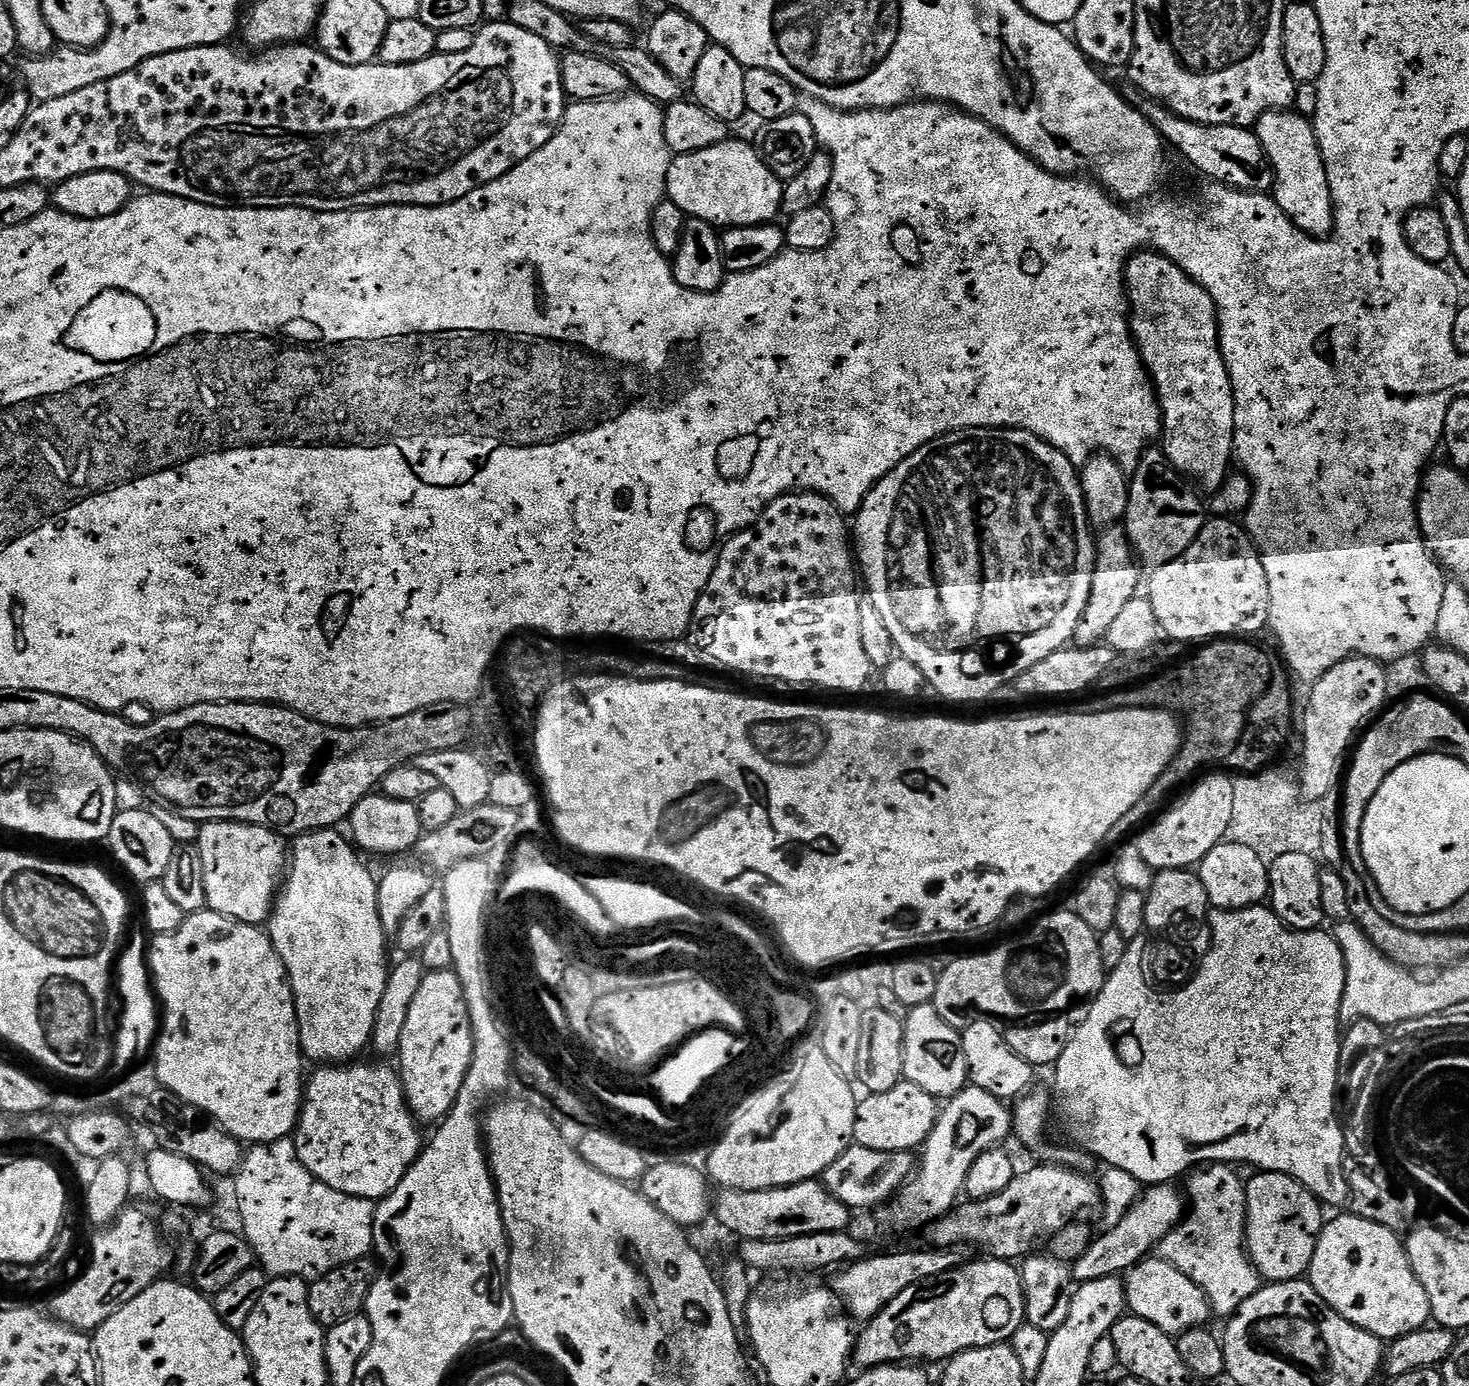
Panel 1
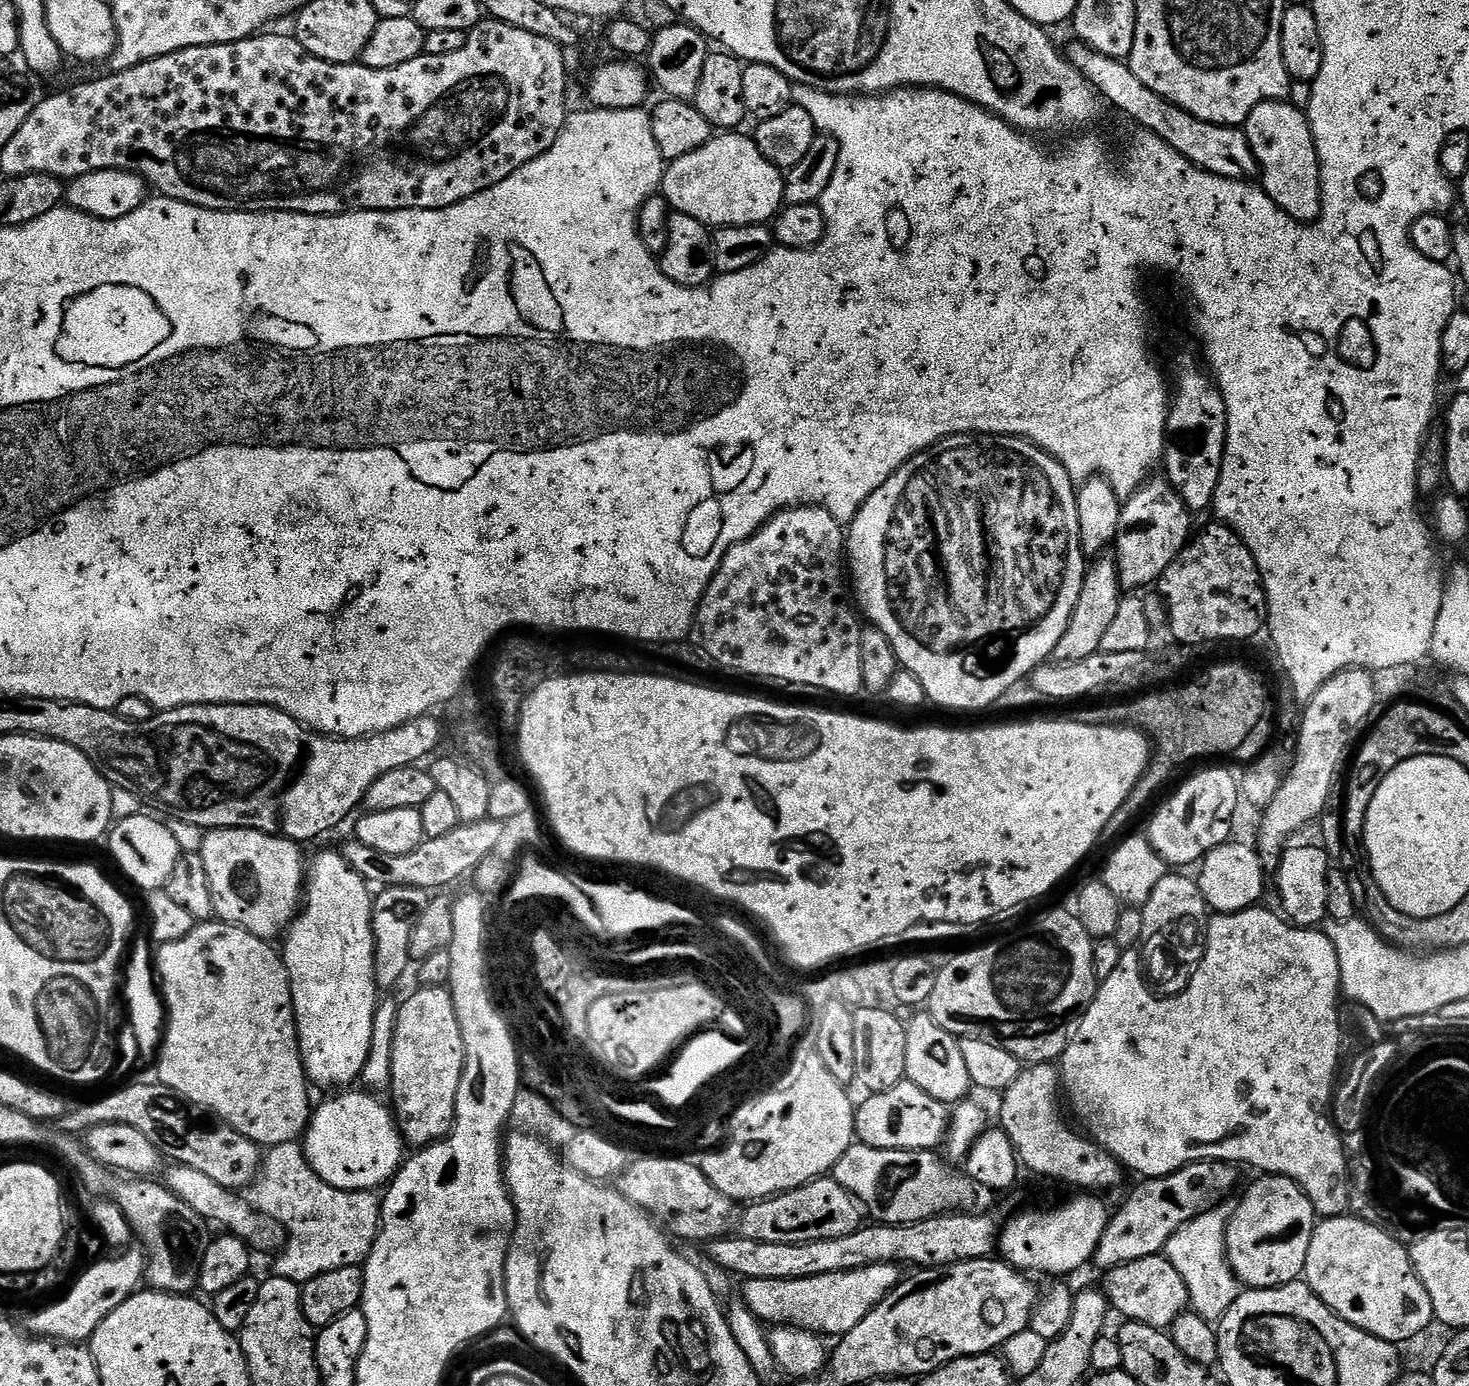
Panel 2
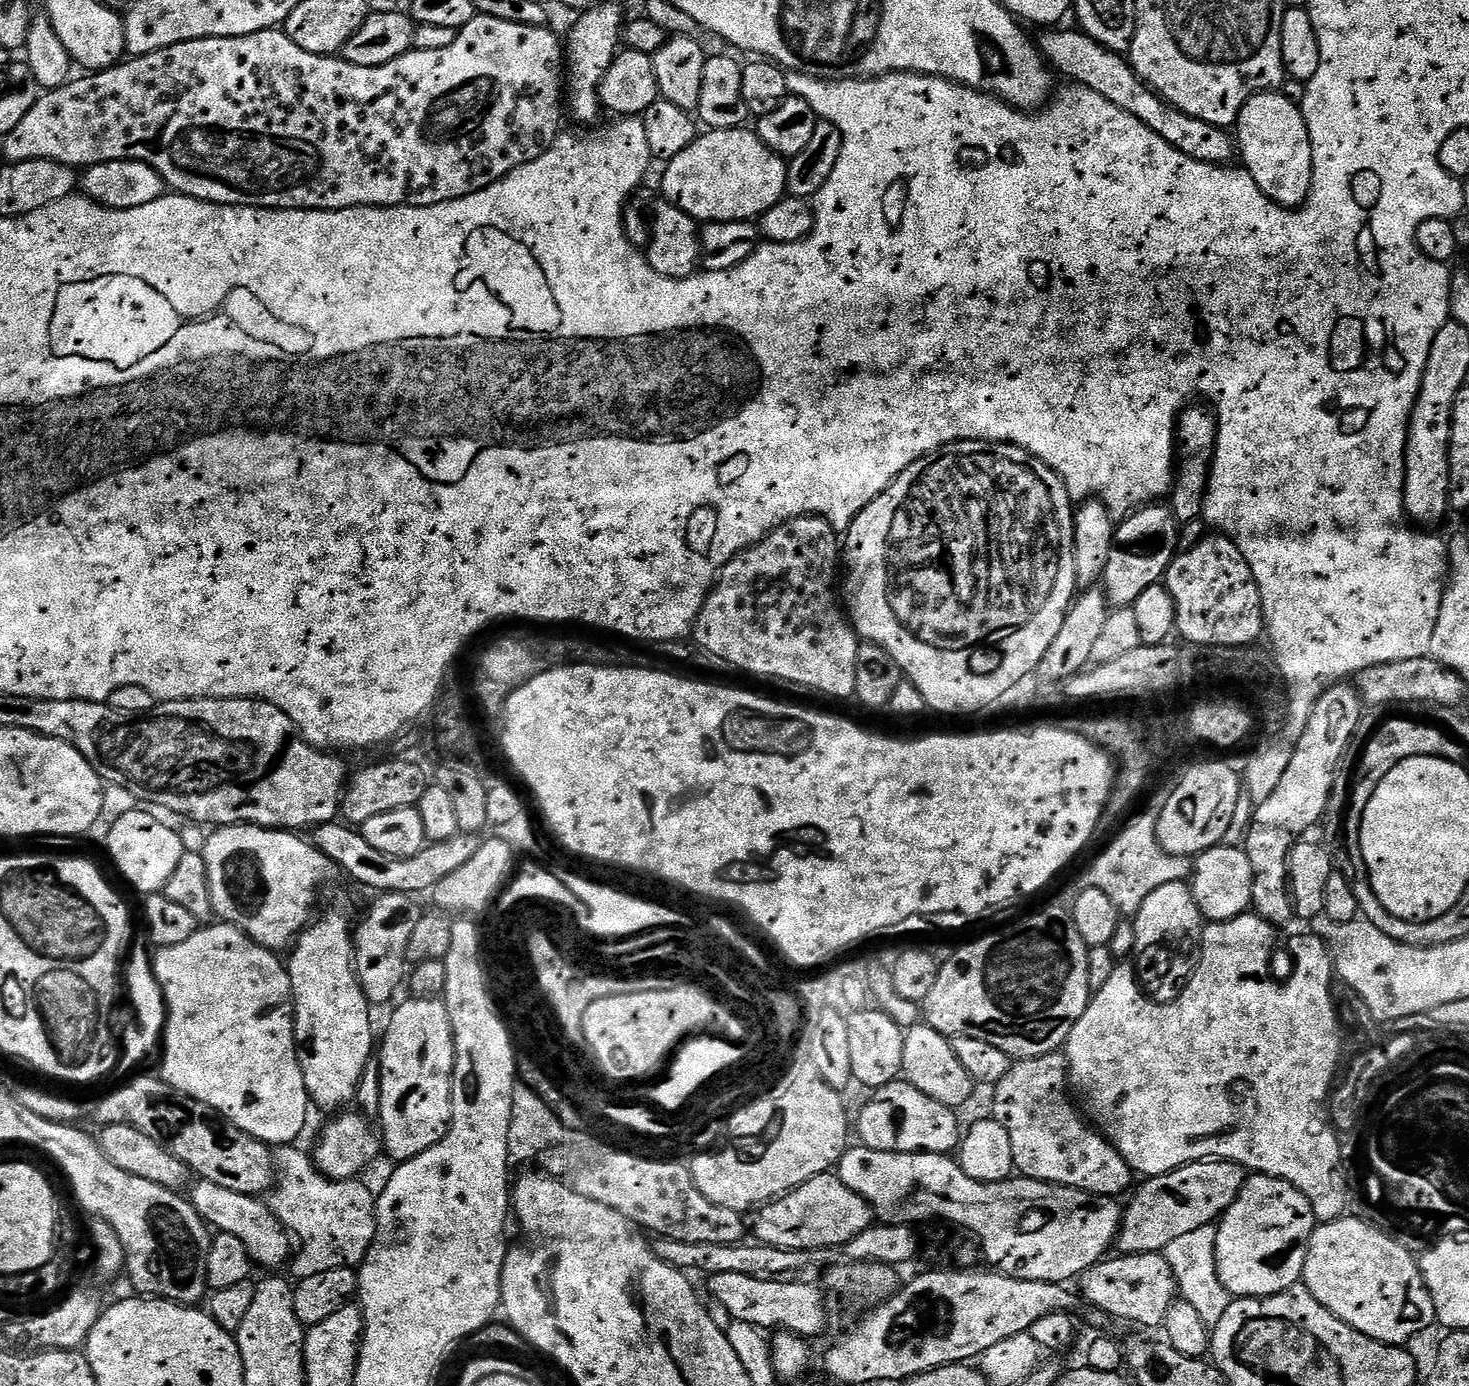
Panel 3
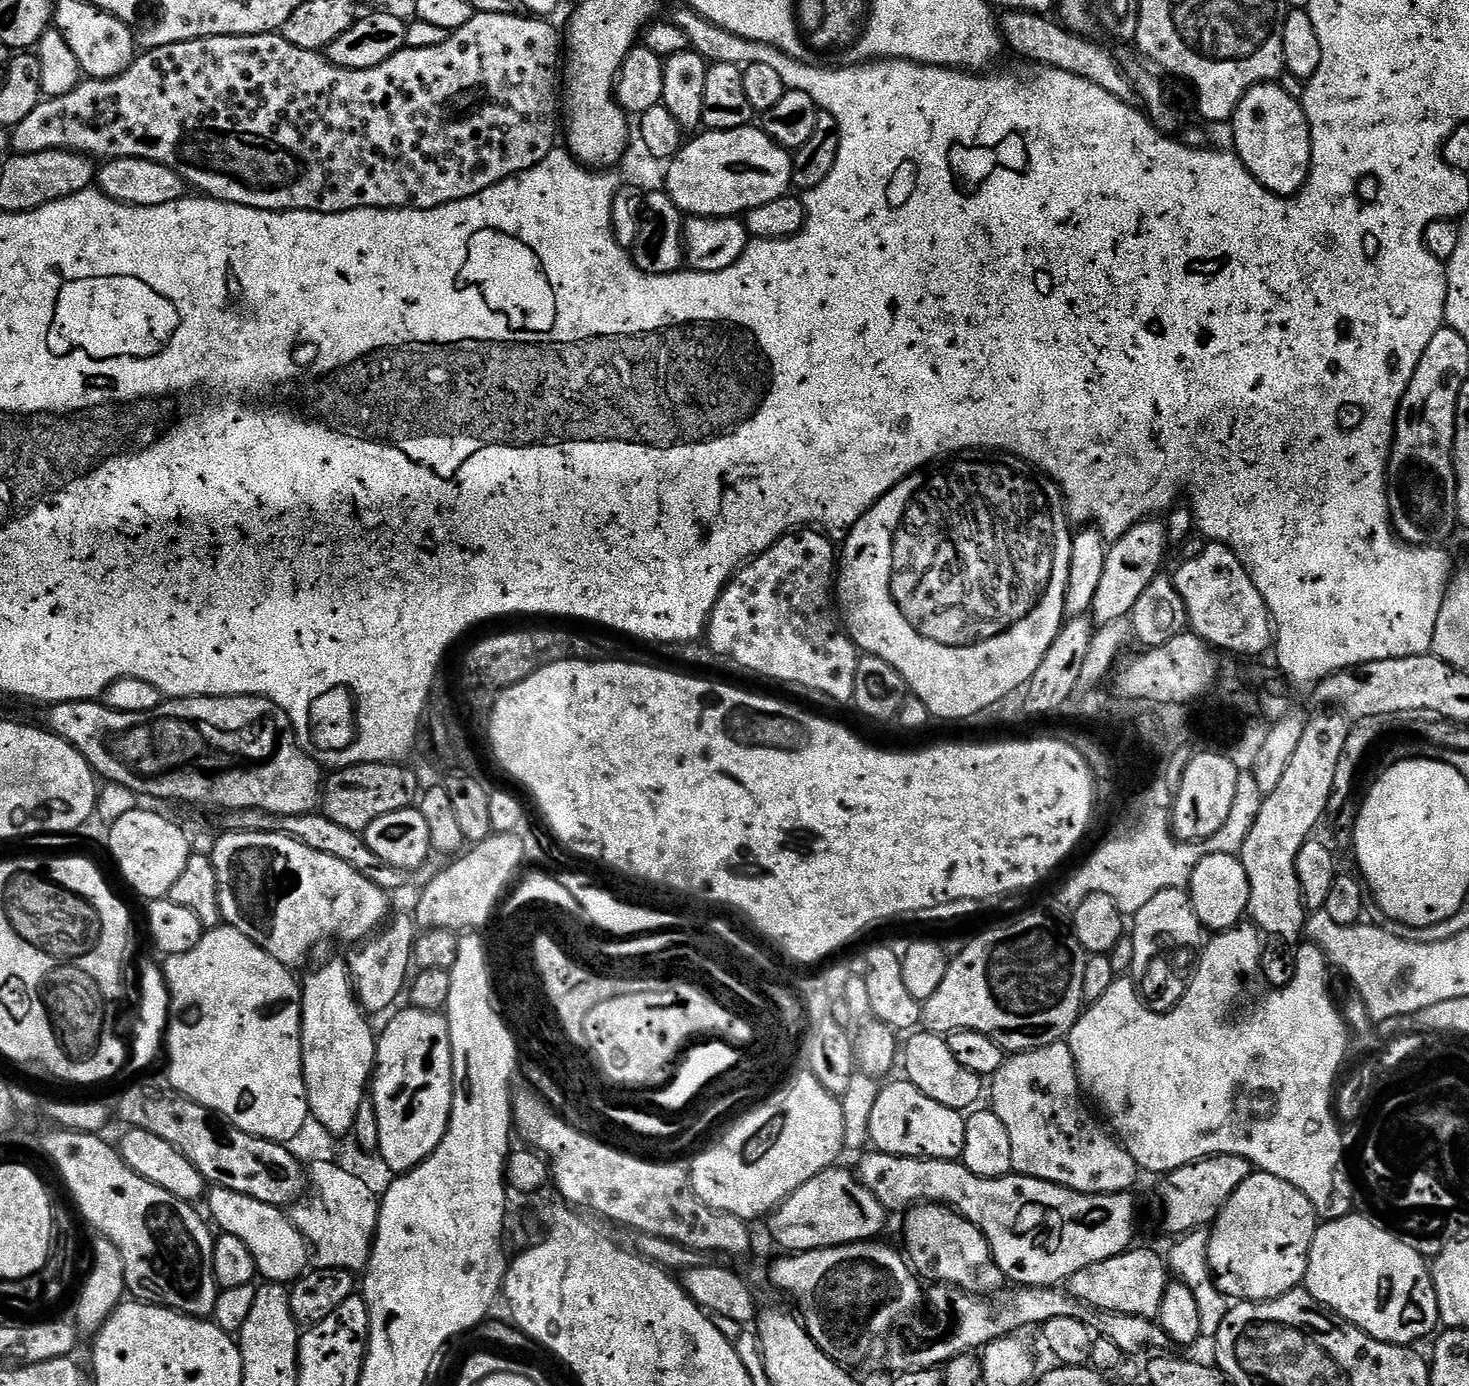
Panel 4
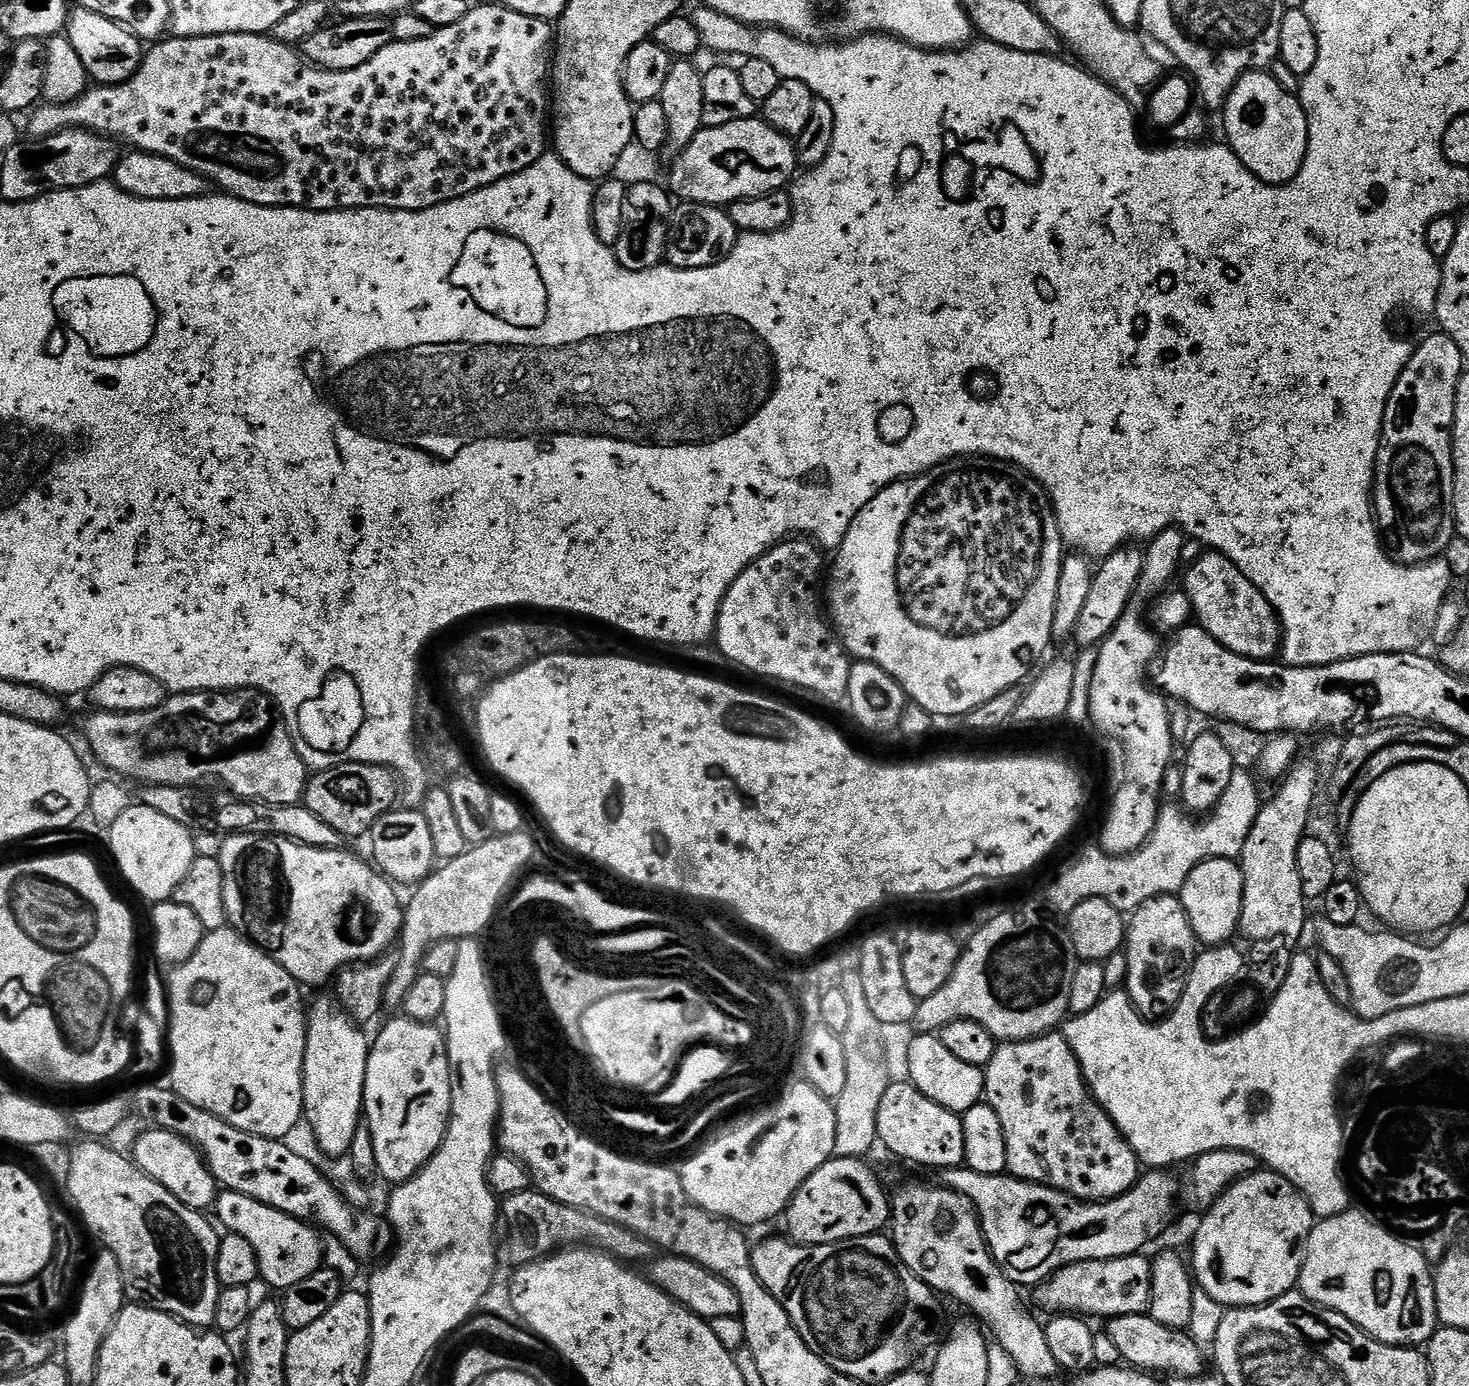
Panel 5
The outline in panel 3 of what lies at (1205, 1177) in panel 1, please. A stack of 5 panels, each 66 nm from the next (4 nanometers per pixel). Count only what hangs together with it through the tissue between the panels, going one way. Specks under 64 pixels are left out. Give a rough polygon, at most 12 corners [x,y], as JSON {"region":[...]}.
{"region":[[1216,1228],[1164,1248],[1179,1295],[1214,1326],[1234,1299],[1220,1281]]}

